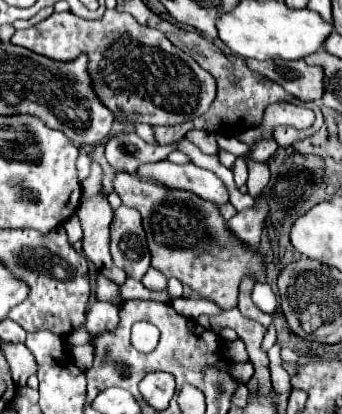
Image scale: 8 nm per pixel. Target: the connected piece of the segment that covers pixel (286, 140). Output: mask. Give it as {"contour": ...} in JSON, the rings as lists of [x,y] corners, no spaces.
{"contour":[[[311,102],[309,108],[315,110],[315,114],[317,114],[317,120],[315,120],[315,124],[313,124],[309,130],[297,130],[297,128],[275,128],[275,140],[277,140],[277,144],[279,144],[281,148],[289,148],[289,146],[293,146],[293,142],[303,140],[303,138],[307,138],[307,136],[313,136],[313,134],[321,128],[321,124],[323,124],[321,108],[319,108],[315,102]]]}

